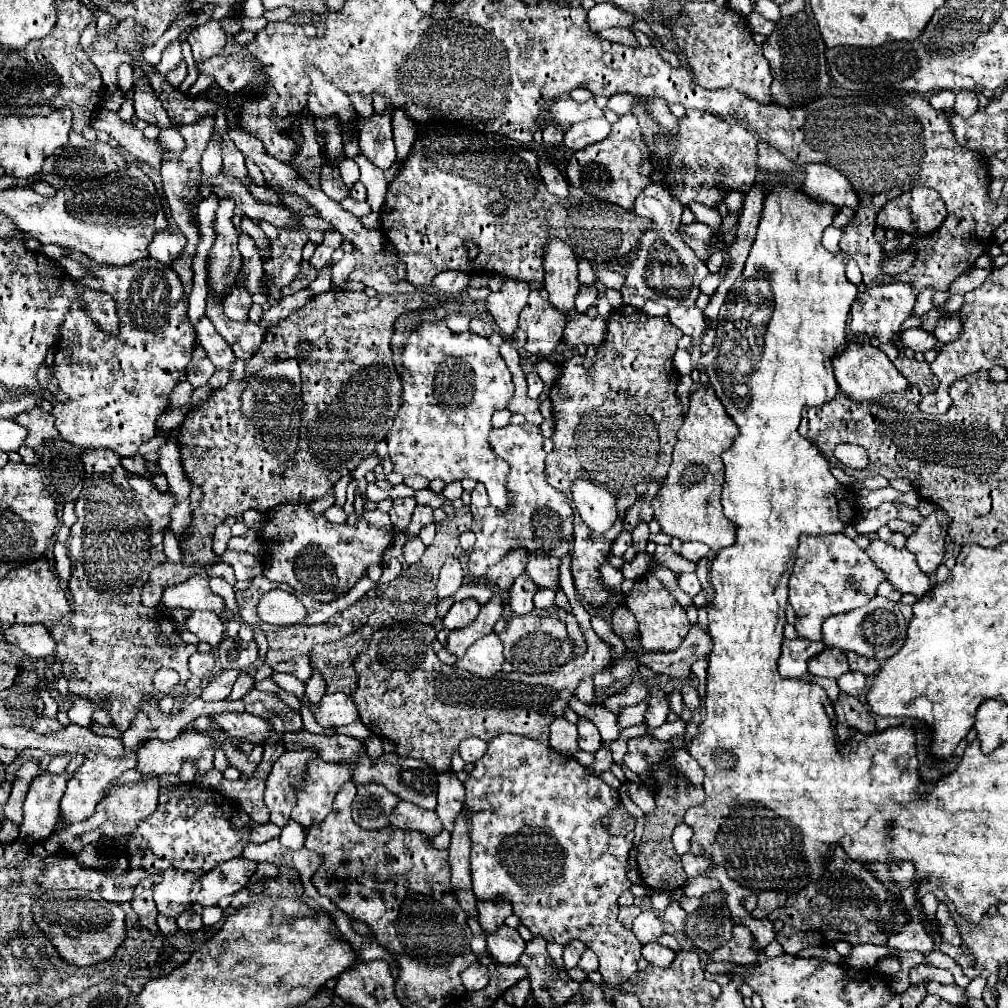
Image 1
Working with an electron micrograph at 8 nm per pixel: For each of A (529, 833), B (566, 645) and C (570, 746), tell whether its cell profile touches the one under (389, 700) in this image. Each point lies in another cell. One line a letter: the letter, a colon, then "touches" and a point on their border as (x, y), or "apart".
A: touches (521, 735)
B: touches (545, 672)
C: touches (549, 728)

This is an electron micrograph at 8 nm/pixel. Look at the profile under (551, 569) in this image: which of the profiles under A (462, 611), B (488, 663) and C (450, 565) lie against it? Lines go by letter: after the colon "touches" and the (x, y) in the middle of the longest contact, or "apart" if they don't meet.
A: apart
B: apart
C: apart

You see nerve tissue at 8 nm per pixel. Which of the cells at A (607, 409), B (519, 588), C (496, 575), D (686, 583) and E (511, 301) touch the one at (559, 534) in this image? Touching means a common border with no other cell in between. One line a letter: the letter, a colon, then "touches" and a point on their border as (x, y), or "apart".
A: touches (548, 481)
B: apart
C: touches (503, 558)
D: apart
E: apart

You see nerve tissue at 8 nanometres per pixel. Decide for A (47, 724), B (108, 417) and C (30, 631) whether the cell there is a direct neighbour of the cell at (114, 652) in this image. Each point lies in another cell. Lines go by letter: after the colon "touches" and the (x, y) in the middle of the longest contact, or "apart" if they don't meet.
A: apart
B: touches (104, 447)
C: touches (53, 639)

